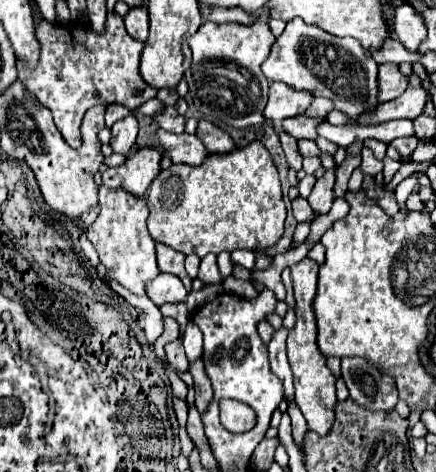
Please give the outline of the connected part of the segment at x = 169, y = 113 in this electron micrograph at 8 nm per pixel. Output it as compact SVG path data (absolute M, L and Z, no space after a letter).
M167 106L163 114L155 116L155 120L157 120L157 124L159 124L163 130L167 130L167 132L175 132L175 134L185 132L185 116L177 114L177 110L175 110L173 106Z

